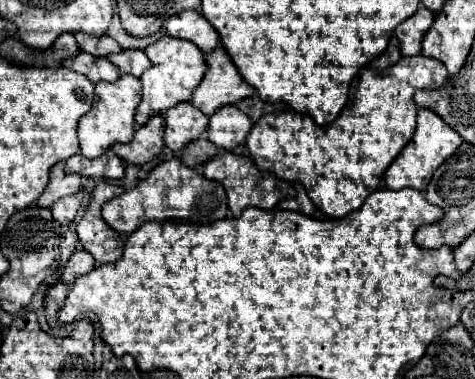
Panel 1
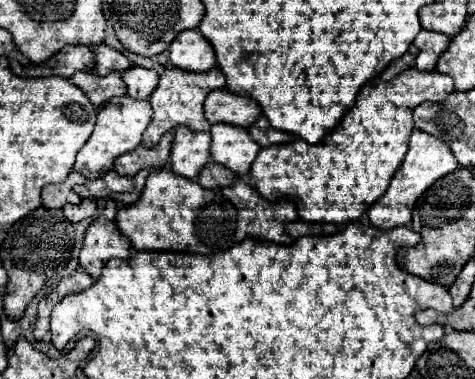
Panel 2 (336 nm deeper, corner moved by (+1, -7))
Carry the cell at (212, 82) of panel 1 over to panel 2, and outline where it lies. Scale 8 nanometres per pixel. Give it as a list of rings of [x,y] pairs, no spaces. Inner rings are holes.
[[[216,90],[210,92],[204,102],[204,114],[210,124],[232,124],[240,128],[252,126],[258,116],[262,114],[262,108],[256,104],[256,100],[250,100],[246,96],[232,96],[232,92]]]

